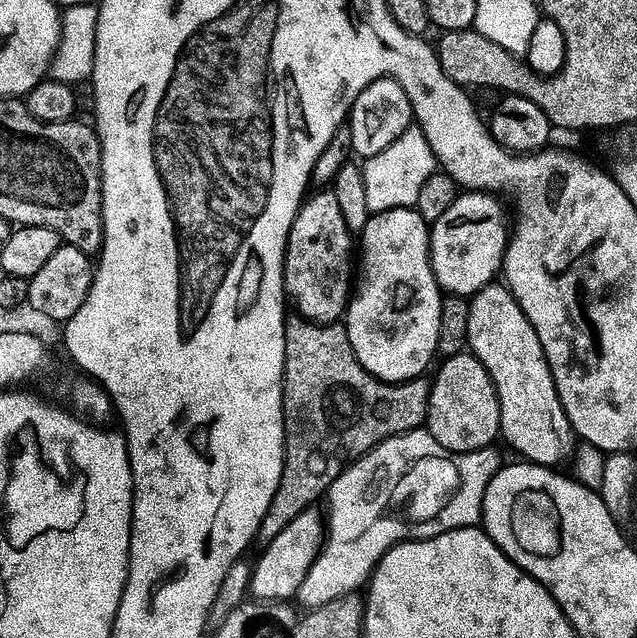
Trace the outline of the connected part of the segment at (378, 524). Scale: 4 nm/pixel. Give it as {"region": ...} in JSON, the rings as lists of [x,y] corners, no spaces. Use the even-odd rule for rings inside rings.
{"region":[[[427,428],[415,429],[406,435],[398,435],[394,439],[390,439],[386,443],[382,443],[378,447],[371,449],[366,456],[361,457],[358,461],[353,461],[343,475],[332,484],[332,488],[326,494],[326,502],[328,501],[328,513],[326,509],[326,540],[324,547],[320,551],[320,557],[312,565],[311,571],[306,575],[306,579],[302,583],[298,594],[298,601],[305,605],[308,611],[322,607],[326,603],[334,603],[340,597],[346,597],[355,594],[356,588],[367,586],[373,573],[380,566],[380,560],[383,559],[394,546],[400,544],[401,541],[428,541],[432,537],[437,537],[443,533],[449,533],[455,529],[474,529],[483,522],[484,519],[484,500],[486,499],[486,487],[490,487],[490,479],[494,479],[494,475],[502,468],[502,460],[496,454],[495,448],[484,449],[481,453],[451,453],[446,451],[446,447],[442,447],[442,443],[438,443],[438,439],[434,439],[434,435],[430,435]]]}

